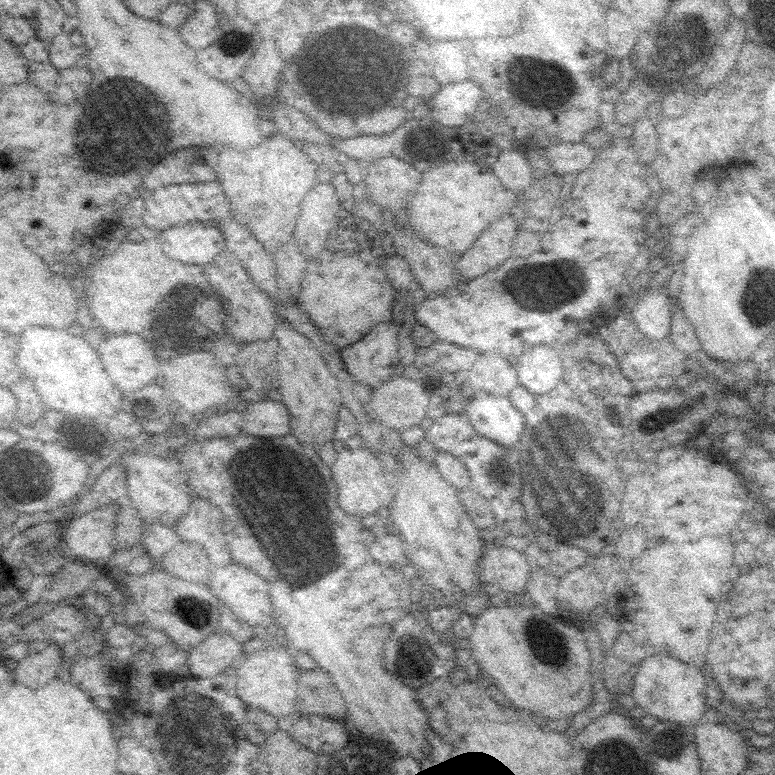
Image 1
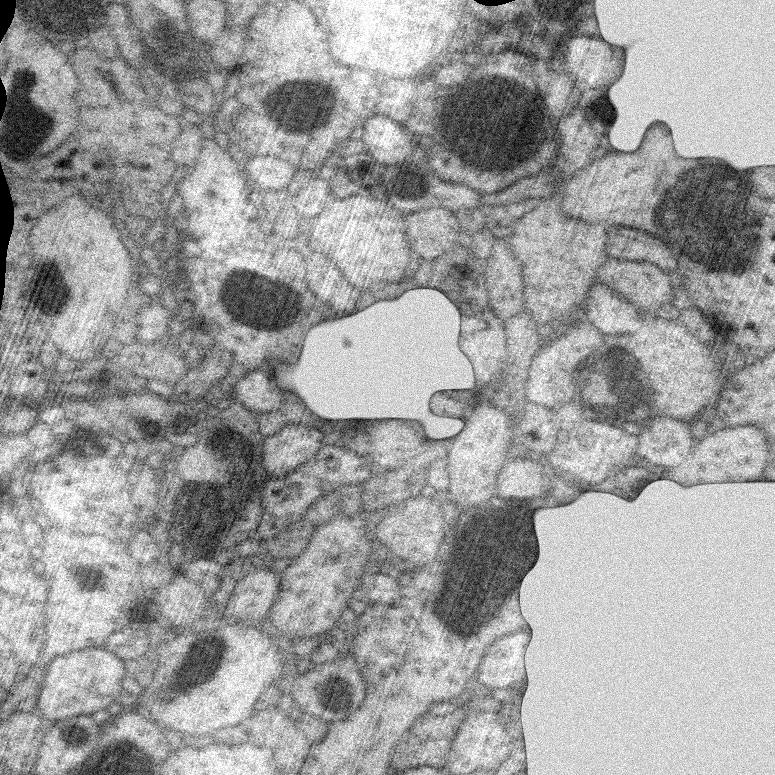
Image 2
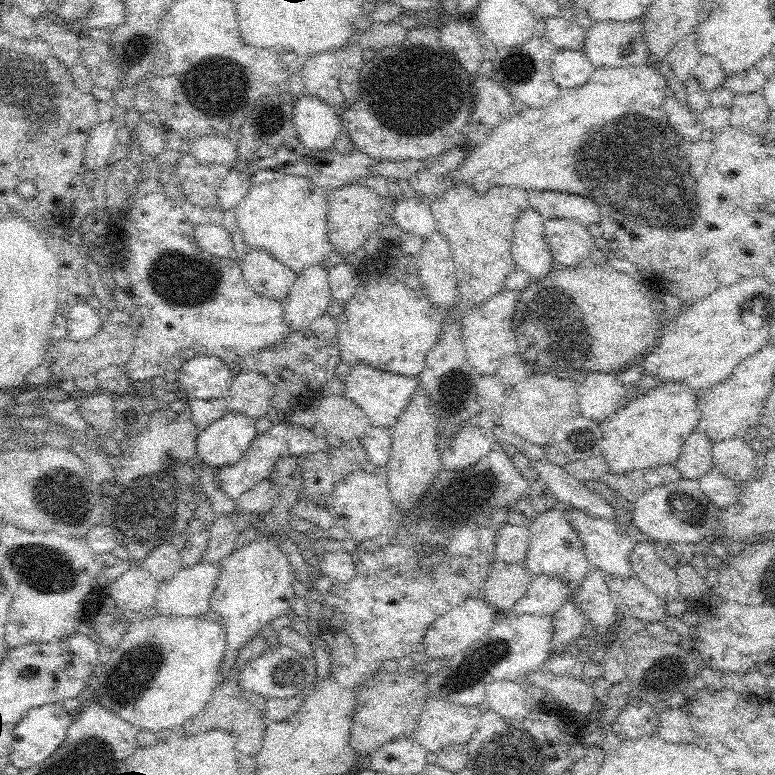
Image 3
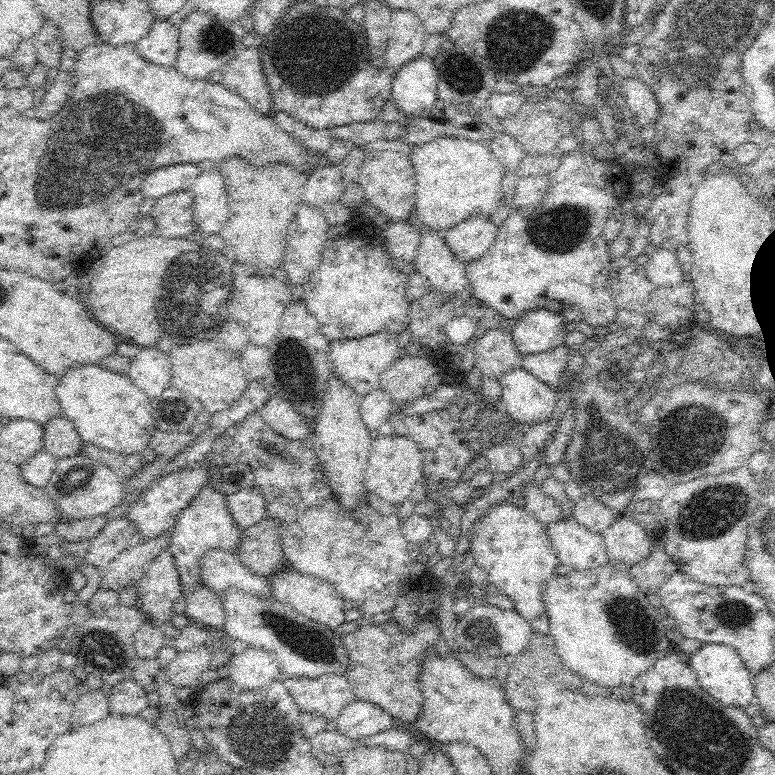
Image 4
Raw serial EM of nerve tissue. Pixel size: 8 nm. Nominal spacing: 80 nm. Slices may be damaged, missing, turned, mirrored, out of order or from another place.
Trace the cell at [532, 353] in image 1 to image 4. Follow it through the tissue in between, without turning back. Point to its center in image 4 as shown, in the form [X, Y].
[539, 330]

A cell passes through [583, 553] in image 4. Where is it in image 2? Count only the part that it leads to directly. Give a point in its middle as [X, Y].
[256, 594]

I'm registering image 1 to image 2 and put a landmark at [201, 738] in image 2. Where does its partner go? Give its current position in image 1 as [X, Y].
[542, 725]

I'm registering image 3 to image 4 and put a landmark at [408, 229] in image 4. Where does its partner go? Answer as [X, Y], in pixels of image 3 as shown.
[332, 271]

